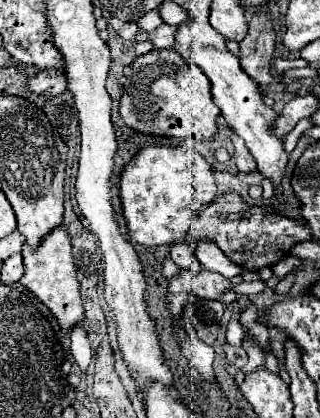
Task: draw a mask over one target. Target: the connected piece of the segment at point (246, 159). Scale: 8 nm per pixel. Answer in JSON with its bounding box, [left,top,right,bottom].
[232,133,258,173]

